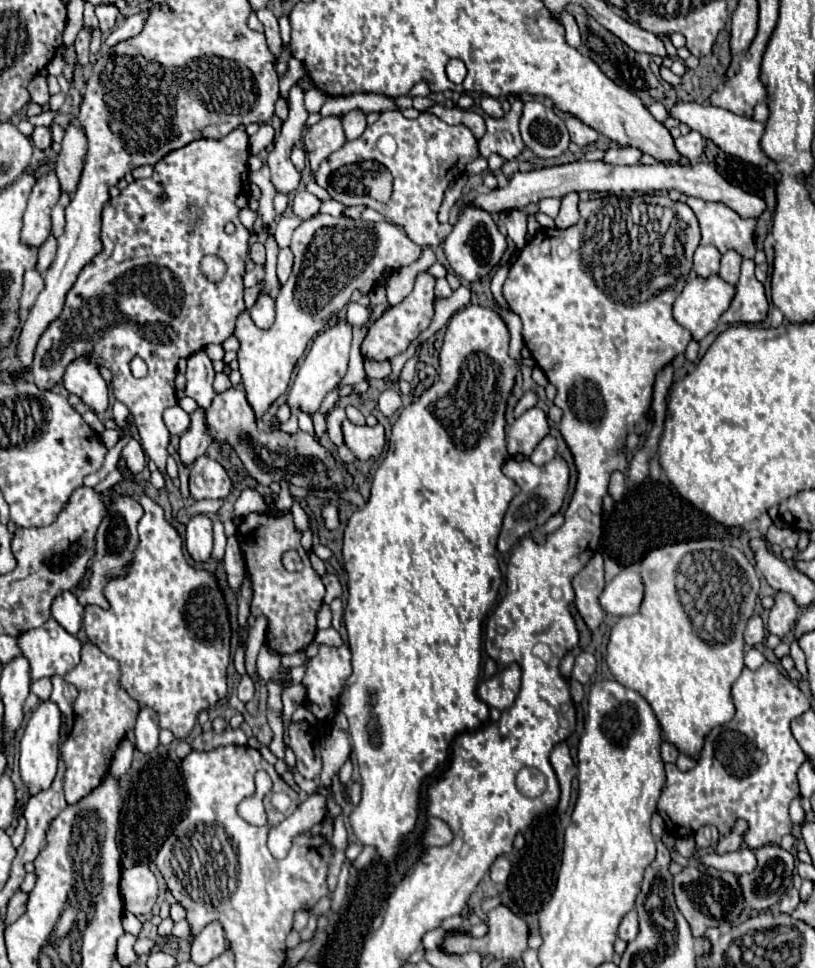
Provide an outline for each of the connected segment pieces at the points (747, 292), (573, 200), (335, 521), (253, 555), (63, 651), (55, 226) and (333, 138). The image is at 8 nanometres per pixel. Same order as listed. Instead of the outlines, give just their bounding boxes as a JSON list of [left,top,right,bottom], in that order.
[[720,260,768,324],[556,192,580,228],[322,504,340,530],[238,512,324,654],[18,618,80,680],[52,192,70,238],[304,116,346,172]]

